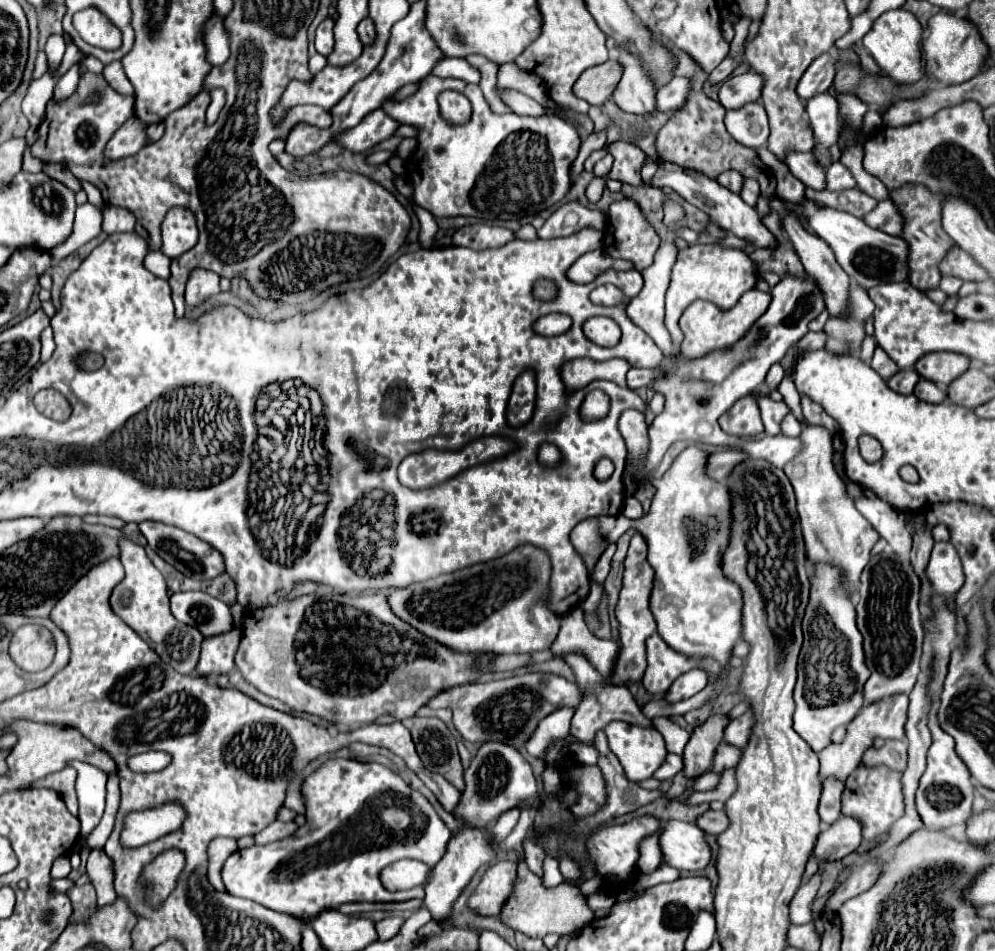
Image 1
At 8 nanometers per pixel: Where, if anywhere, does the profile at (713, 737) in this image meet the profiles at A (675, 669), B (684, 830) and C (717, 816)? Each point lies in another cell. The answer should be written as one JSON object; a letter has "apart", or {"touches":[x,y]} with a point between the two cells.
{"A":"apart","B":"apart","C":"apart"}

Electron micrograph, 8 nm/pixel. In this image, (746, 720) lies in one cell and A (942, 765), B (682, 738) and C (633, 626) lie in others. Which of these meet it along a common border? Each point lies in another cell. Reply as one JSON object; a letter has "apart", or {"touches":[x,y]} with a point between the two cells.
{"A":"apart","B":"apart","C":"apart"}

